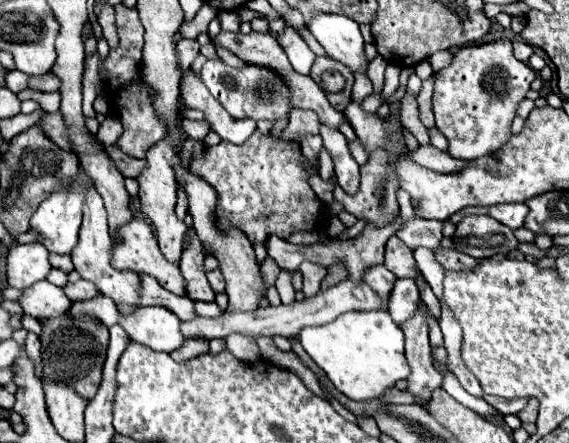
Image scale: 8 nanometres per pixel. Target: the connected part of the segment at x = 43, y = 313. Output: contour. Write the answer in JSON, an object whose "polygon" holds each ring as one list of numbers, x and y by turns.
{"polygon":[[41,280,39,284,33,284,31,288,27,288,23,292,23,296,19,298,23,312,33,316,33,318,57,318,67,314,67,310,71,308,71,300,67,298,67,294,63,292,63,288]]}

